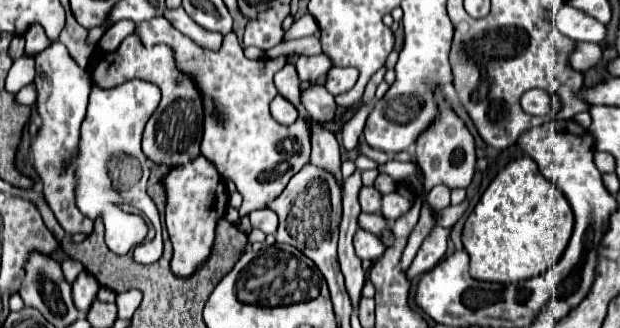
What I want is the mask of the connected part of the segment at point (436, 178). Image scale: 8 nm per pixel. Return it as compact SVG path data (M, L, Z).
M436 96L438 100L438 118L416 138L416 162L420 164L424 172L423 186L425 191L430 191L438 184L452 188L468 188L474 176L476 166L476 150L474 150L474 138L468 132L466 124L456 116L456 112L444 102L442 96Z

